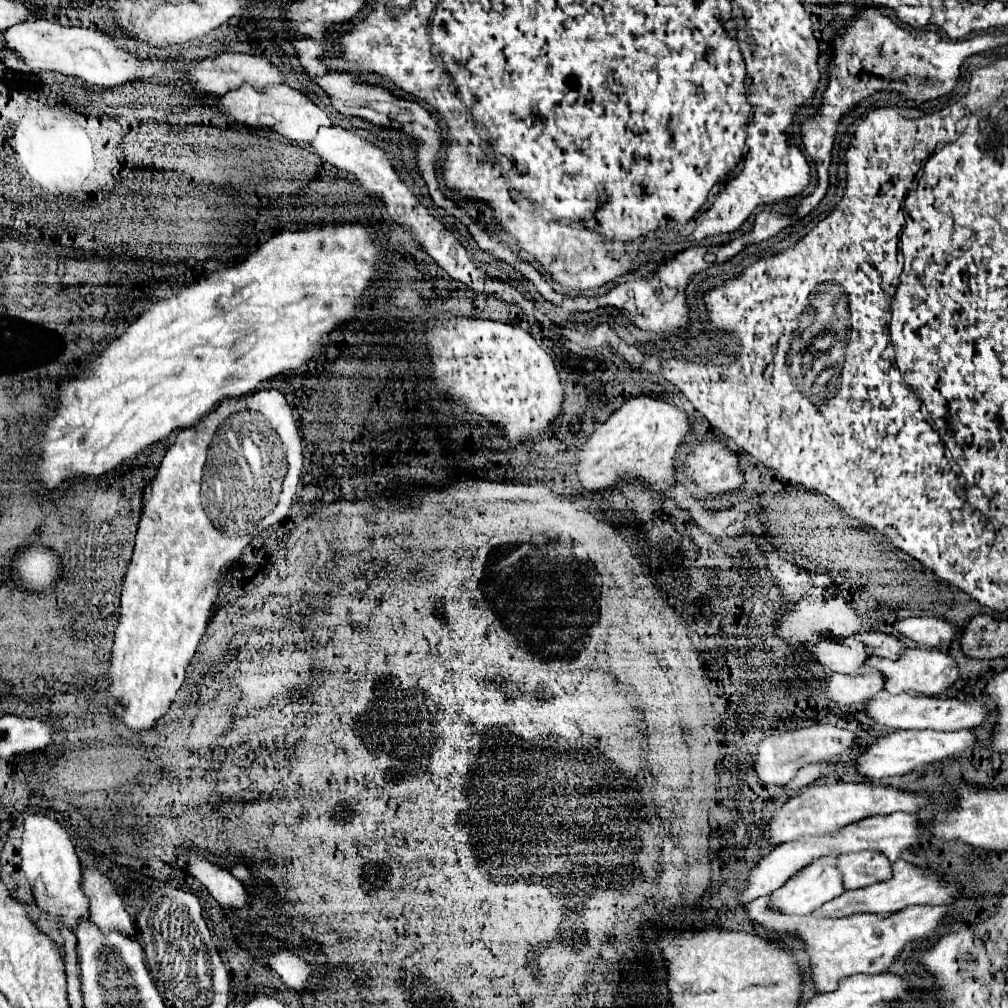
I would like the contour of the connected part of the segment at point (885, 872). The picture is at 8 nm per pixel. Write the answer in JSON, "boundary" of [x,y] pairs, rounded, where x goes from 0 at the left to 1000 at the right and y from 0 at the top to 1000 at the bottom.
{"boundary":[[[845,845],[831,851],[831,863],[839,883],[863,879],[883,871],[883,855],[871,845]]]}

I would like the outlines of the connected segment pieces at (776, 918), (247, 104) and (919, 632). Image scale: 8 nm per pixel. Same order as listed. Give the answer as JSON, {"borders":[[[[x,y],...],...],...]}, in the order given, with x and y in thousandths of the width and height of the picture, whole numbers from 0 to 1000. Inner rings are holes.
{"borders":[[[[752,891],[744,895],[738,905],[746,917],[758,919],[770,927],[790,929],[798,935],[804,956],[804,972],[808,982],[813,986],[825,984],[835,970],[847,966],[873,966],[879,964],[885,954],[893,948],[899,935],[919,931],[940,907],[938,899],[901,899],[899,903],[887,907],[847,907],[841,911],[810,911],[806,907],[788,909],[772,907],[762,901],[762,891]]],[[[240,83],[236,89],[228,89],[222,95],[216,97],[214,107],[218,113],[226,115],[232,123],[244,123],[248,127],[264,127],[280,133],[286,139],[292,139],[296,143],[310,141],[317,125],[327,125],[327,117],[319,107],[310,103],[308,97],[302,93],[290,89],[284,83],[276,85],[266,85],[264,89],[256,89],[252,85]]],[[[897,613],[891,615],[887,623],[891,625],[891,629],[917,643],[933,643],[935,639],[942,639],[954,629],[954,625],[948,625],[946,621],[931,613]]]]}

